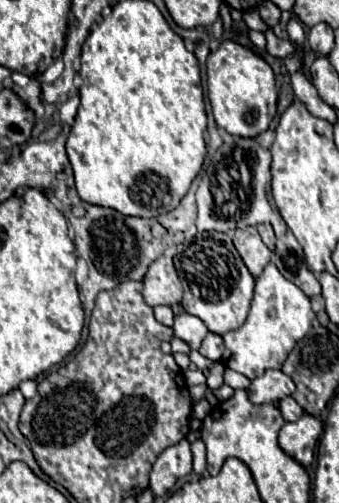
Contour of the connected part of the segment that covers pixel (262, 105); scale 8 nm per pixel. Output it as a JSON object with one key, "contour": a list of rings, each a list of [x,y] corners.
{"contour":[[[225,39],[213,53],[209,53],[207,93],[217,125],[239,137],[257,137],[259,133],[267,131],[277,109],[273,69],[263,57],[231,39]]]}

